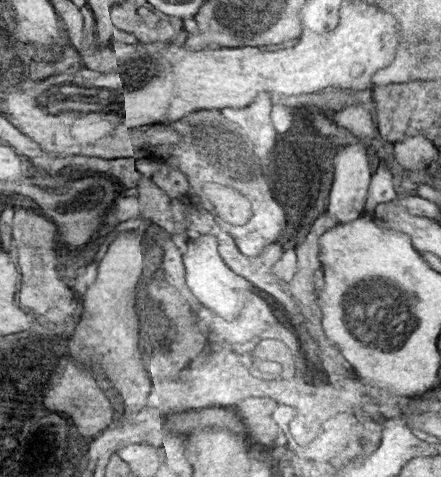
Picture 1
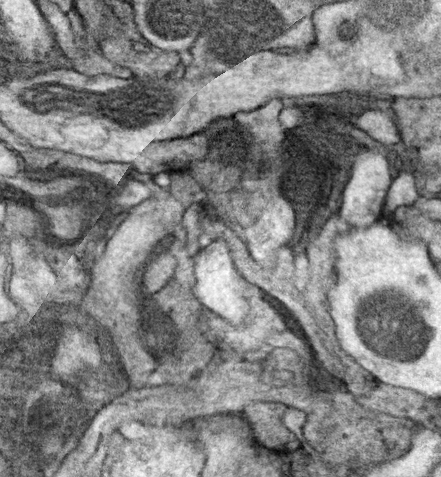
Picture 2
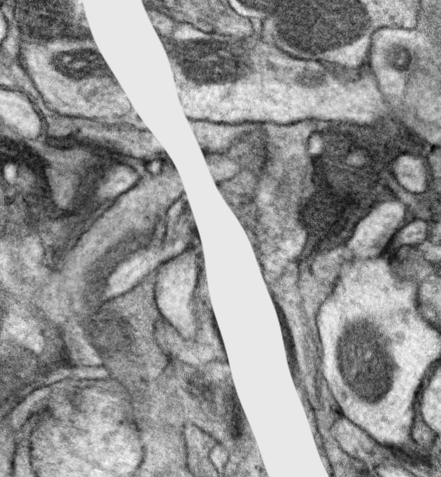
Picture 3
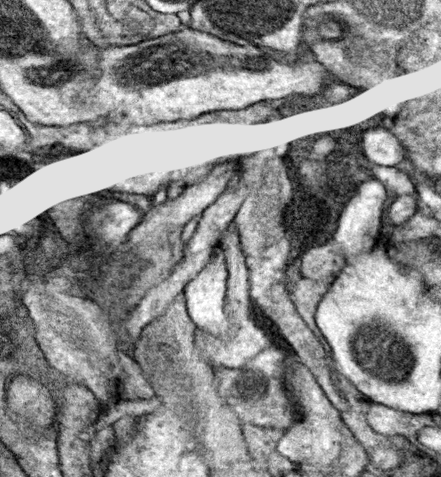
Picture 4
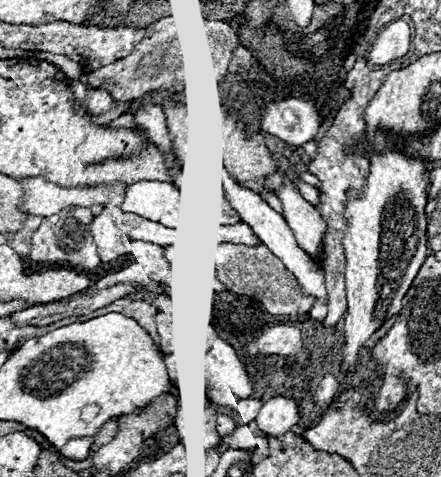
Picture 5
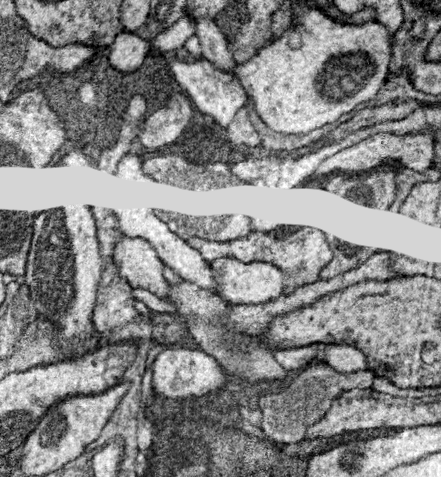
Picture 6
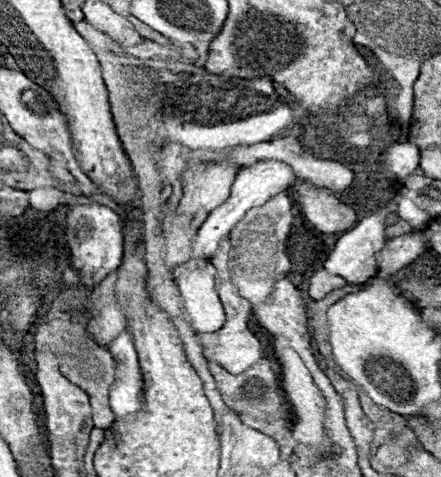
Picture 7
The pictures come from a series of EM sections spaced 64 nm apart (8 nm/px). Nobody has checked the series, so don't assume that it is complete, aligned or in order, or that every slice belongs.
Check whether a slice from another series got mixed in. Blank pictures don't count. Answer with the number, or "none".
none

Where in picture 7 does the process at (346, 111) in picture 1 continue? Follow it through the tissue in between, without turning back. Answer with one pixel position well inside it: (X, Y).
(403, 159)

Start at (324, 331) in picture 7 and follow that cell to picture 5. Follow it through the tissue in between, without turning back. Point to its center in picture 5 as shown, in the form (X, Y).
(142, 312)

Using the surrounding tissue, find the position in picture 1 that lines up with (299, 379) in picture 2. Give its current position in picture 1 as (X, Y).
(286, 371)

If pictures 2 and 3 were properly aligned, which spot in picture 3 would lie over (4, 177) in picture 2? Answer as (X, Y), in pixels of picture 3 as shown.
(24, 138)

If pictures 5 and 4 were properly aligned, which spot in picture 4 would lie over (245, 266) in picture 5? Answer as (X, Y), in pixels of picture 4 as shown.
(258, 230)

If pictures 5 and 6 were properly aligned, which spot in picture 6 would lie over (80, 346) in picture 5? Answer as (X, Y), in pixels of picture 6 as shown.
(324, 99)

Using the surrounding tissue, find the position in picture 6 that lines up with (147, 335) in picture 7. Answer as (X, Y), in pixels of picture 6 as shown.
(280, 338)

